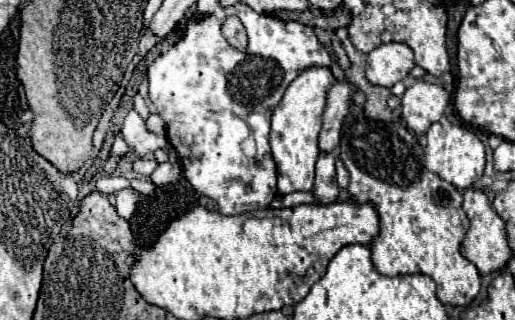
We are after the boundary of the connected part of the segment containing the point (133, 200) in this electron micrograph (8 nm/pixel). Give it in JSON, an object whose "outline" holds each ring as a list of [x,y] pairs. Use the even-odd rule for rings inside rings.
{"outline":[[[132,187],[120,189],[116,193],[116,211],[118,211],[118,215],[124,217],[124,219],[132,219],[136,209],[138,209],[140,199],[142,199],[142,193],[138,193],[136,189],[132,189]]]}

